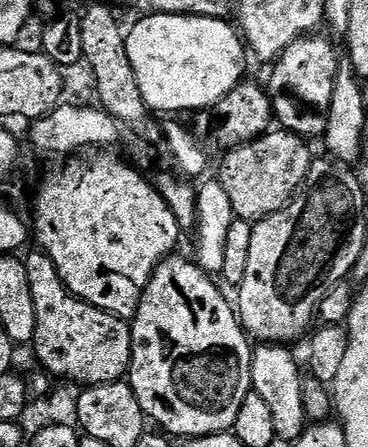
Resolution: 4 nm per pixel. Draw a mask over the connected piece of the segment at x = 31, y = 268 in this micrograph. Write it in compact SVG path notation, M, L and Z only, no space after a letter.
M35 253L26 258L24 267L26 276L30 276L30 292L34 296L34 347L39 365L57 379L69 378L84 386L121 381L132 366L131 325L123 318L74 297L64 286L50 256Z

